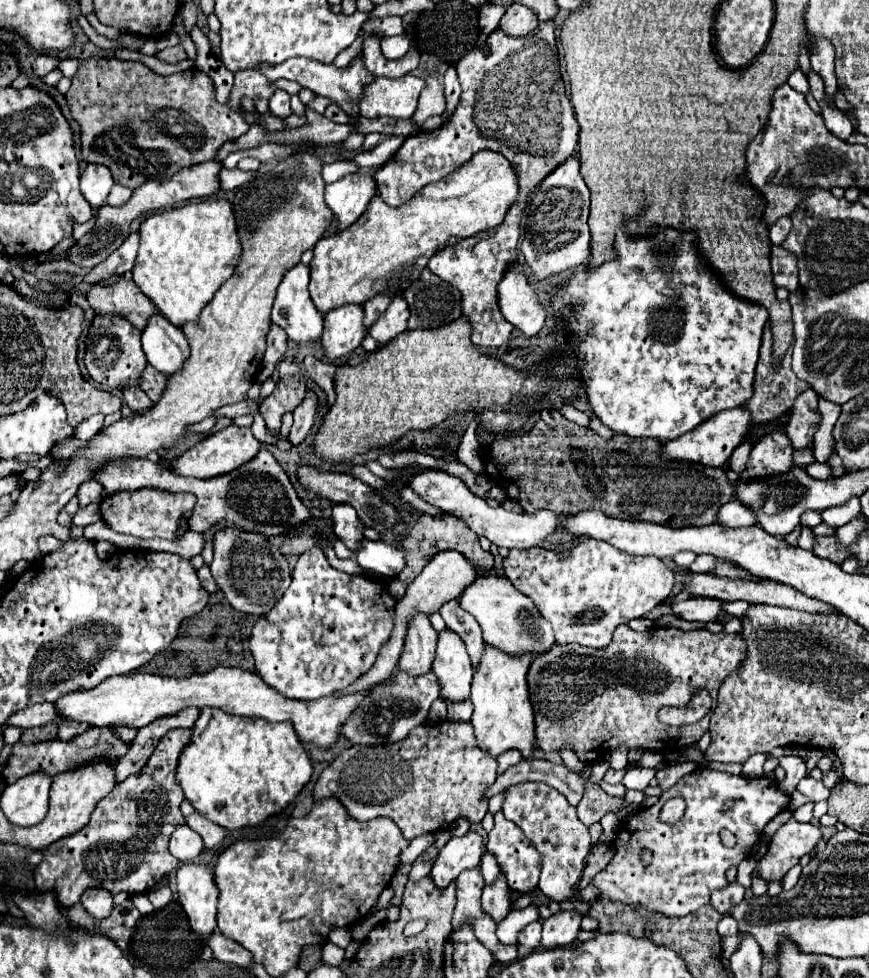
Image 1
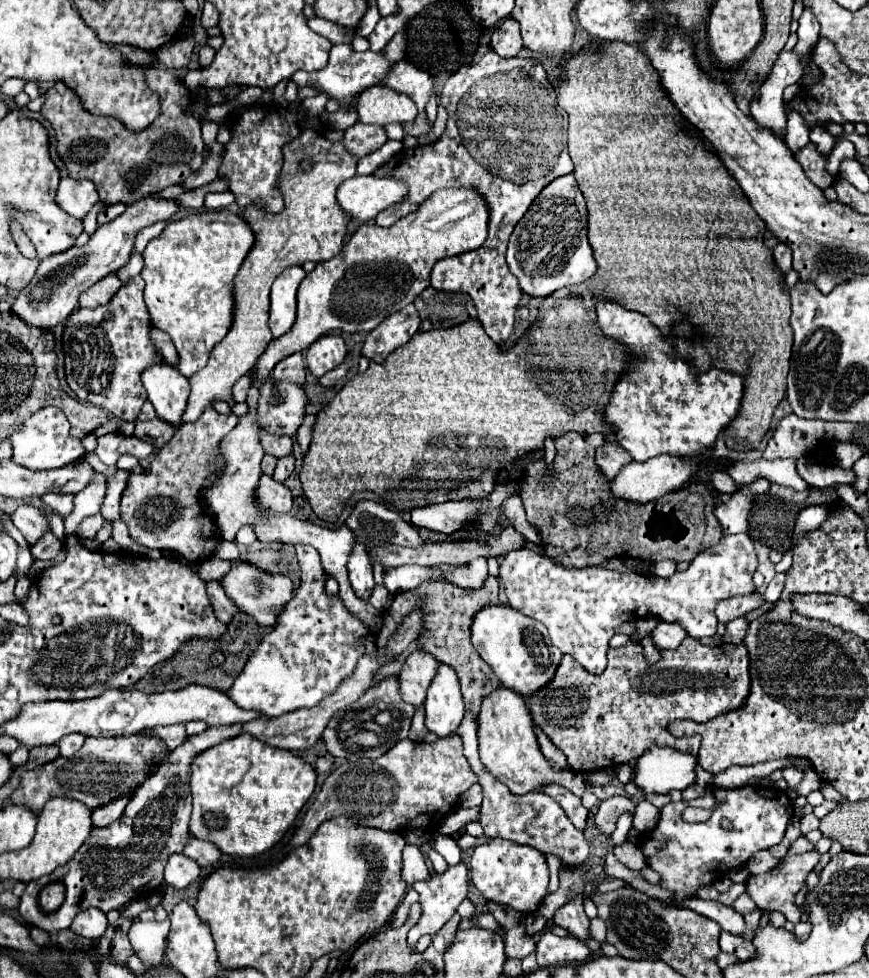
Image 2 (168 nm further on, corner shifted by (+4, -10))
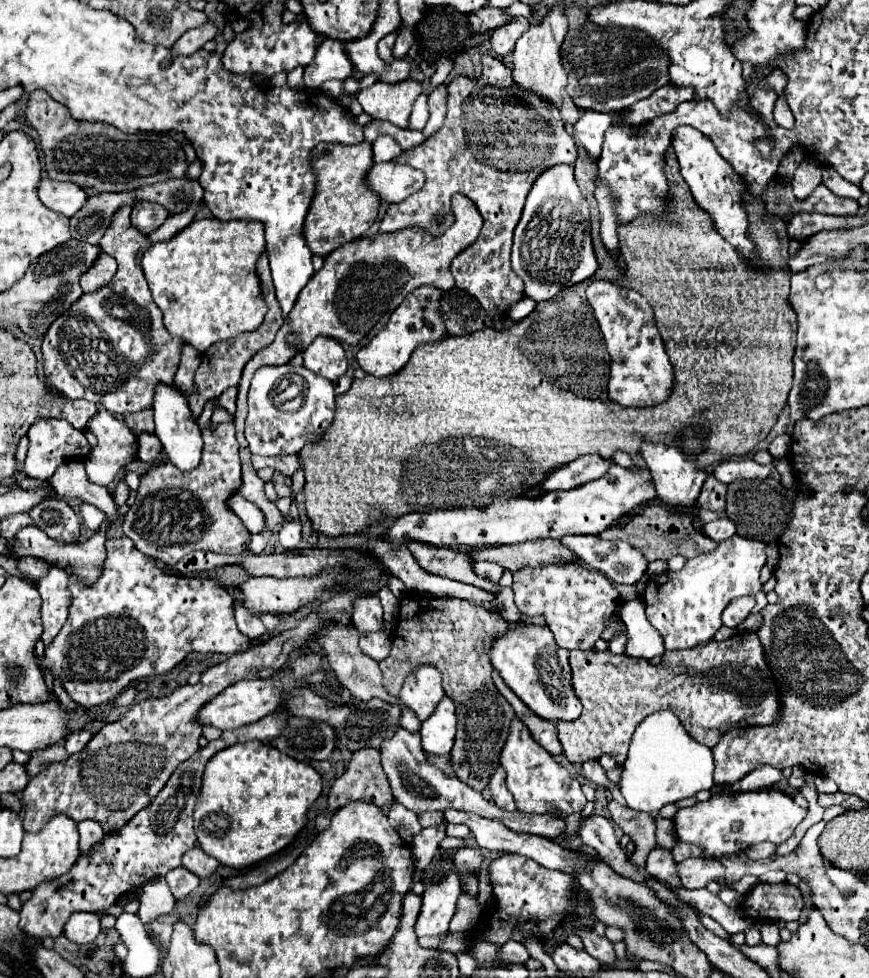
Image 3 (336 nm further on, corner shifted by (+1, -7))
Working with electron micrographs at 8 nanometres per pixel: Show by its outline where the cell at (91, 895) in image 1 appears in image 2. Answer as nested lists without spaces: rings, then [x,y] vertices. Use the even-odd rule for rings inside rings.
[[[89,908],[89,910],[83,910],[75,916],[73,924],[71,924],[71,930],[77,934],[77,936],[83,936],[83,938],[99,938],[103,936],[103,932],[107,930],[107,916],[101,914],[99,908]]]

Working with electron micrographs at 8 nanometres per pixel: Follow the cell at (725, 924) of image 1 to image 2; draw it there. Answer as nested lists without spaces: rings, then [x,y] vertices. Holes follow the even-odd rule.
[[[721,932],[721,938],[719,938],[719,946],[723,952],[727,954],[733,954],[737,956],[739,960],[747,960],[747,958],[753,958],[755,956],[755,946],[751,942],[745,942],[743,938],[731,934],[731,932]]]

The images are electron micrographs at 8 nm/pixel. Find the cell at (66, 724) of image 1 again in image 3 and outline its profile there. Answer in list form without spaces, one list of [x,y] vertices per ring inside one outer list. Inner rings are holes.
[[[88,729],[74,731],[74,735],[68,735],[68,737],[66,737],[66,743],[64,743],[68,755],[74,755],[74,753],[82,751],[82,749],[86,747],[86,743],[90,741],[90,737],[92,737],[92,731],[88,731]]]

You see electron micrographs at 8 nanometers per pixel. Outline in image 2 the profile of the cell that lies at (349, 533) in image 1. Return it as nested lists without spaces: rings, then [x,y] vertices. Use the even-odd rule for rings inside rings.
[[[355,544],[353,554],[349,556],[347,568],[349,568],[349,582],[351,582],[355,596],[359,596],[361,600],[369,600],[375,584],[373,584],[373,572],[371,572],[369,556],[367,556],[363,544]]]

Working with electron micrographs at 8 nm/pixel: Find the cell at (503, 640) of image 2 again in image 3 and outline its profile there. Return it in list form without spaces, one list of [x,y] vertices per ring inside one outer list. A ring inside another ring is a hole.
[[[516,623],[514,629],[492,639],[490,663],[500,673],[504,683],[542,719],[576,719],[580,715],[580,703],[570,687],[570,665],[566,649],[558,647],[554,633],[548,627],[534,623]]]

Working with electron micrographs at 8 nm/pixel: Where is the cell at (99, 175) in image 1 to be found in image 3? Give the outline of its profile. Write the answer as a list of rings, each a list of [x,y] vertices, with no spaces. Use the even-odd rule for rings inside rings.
[[[48,177],[42,179],[42,183],[38,187],[38,197],[42,199],[42,203],[46,207],[50,207],[52,211],[62,213],[66,217],[72,217],[78,209],[82,209],[82,205],[88,199],[86,191],[82,187],[78,187],[76,183],[52,181]]]

